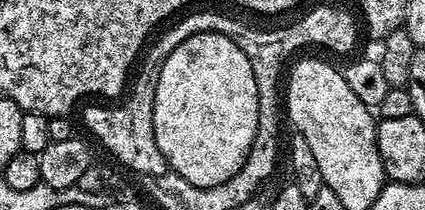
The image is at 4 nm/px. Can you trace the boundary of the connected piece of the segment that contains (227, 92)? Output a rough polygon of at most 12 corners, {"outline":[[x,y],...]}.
{"outline":[[205,30],[162,64],[154,136],[175,177],[230,180],[254,144],[254,68]]}

